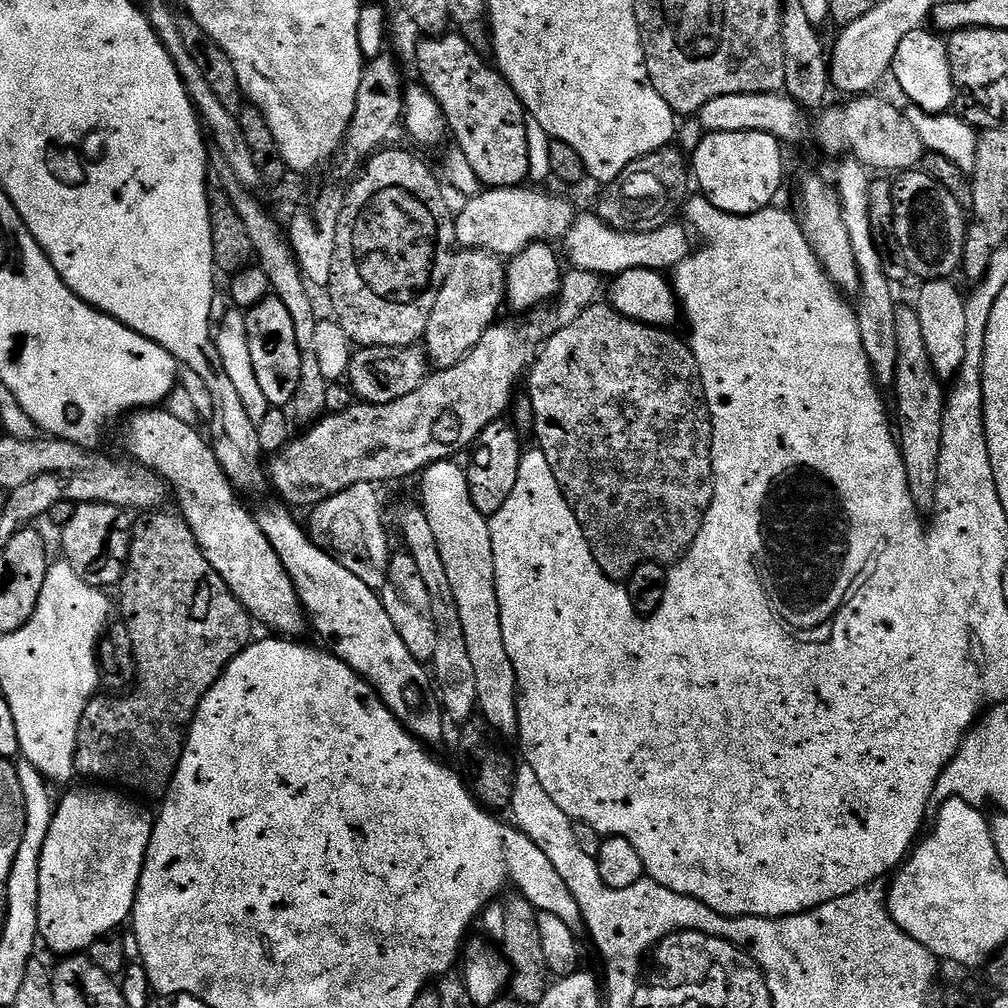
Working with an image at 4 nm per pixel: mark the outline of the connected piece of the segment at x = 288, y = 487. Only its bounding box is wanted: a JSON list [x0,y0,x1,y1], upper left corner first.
[268,270,601,509]

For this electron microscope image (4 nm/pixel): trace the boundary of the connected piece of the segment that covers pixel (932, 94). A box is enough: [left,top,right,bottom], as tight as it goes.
[891,28,958,114]

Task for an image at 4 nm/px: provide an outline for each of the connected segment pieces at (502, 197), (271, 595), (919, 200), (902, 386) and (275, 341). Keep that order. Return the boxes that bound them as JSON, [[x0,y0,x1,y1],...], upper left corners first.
[[454,186,578,258],[124,410,310,637],[892,170,966,281],[894,307,946,514],[229,264,302,410]]

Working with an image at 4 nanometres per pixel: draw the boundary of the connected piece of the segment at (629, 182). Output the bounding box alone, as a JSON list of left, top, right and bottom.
[598,146,690,232]

